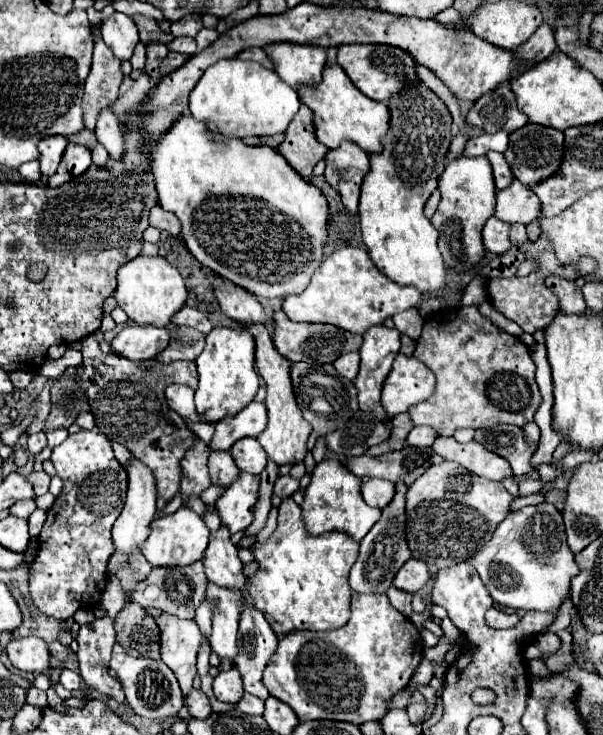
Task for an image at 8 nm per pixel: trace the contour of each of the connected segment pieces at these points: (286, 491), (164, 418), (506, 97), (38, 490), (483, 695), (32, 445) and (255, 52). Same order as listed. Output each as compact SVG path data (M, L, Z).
M282 475L282 477L278 477L278 481L274 485L274 493L280 497L290 497L294 491L298 491L298 487L300 487L298 479L294 479L290 475Z
M88 335L82 341L84 363L78 369L82 387L86 389L90 411L96 419L96 427L108 439L122 443L136 459L146 463L154 477L158 495L164 501L180 491L180 459L184 457L186 447L190 447L196 435L186 427L176 411L166 407L164 389L170 383L182 383L192 389L198 387L196 361L176 361L176 363L158 363L150 361L130 361L120 359L118 355L104 355L98 347L96 335Z
M508 83L482 95L466 115L468 127L484 129L486 133L506 131L512 133L528 123L528 117L516 107L514 93Z
M44 471L28 475L28 481L32 483L32 487L34 487L34 495L36 495L36 497L40 497L40 495L44 495L44 493L48 491L48 485L50 485L50 477L48 477Z
M476 689L474 693L472 693L472 700L474 703L479 705L486 705L486 703L493 703L496 699L494 693L487 689Z
M38 431L38 433L30 433L28 435L28 451L32 455L38 455L44 447L47 446L47 437L44 435L44 431Z
M260 47L246 49L246 51L242 51L238 57L240 57L240 59L248 59L248 61L256 61L256 63L260 63L260 65L268 67L268 69L272 69L272 67L274 67L274 65L272 65L272 61L268 59L268 55L264 53L264 49L260 49Z

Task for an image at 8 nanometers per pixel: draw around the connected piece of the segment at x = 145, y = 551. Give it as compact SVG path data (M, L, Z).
M182 507L174 515L166 515L162 519L152 521L150 535L140 545L140 551L152 567L176 567L176 565L182 567L182 565L188 565L188 563L202 559L206 545L208 545L208 537L210 537L210 529L202 521L202 517L196 515L188 507Z

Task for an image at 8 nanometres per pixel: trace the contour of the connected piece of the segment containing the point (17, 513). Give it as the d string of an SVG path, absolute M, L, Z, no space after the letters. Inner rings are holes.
M24 499L24 501L18 501L14 507L10 507L10 515L14 517L22 517L22 519L28 519L30 513L36 509L36 503L34 499Z

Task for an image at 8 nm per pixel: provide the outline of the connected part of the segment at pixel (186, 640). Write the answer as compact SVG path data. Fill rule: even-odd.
M166 613L156 617L156 625L160 629L160 657L174 671L184 697L188 697L196 677L196 653L202 643L200 629L194 621Z

